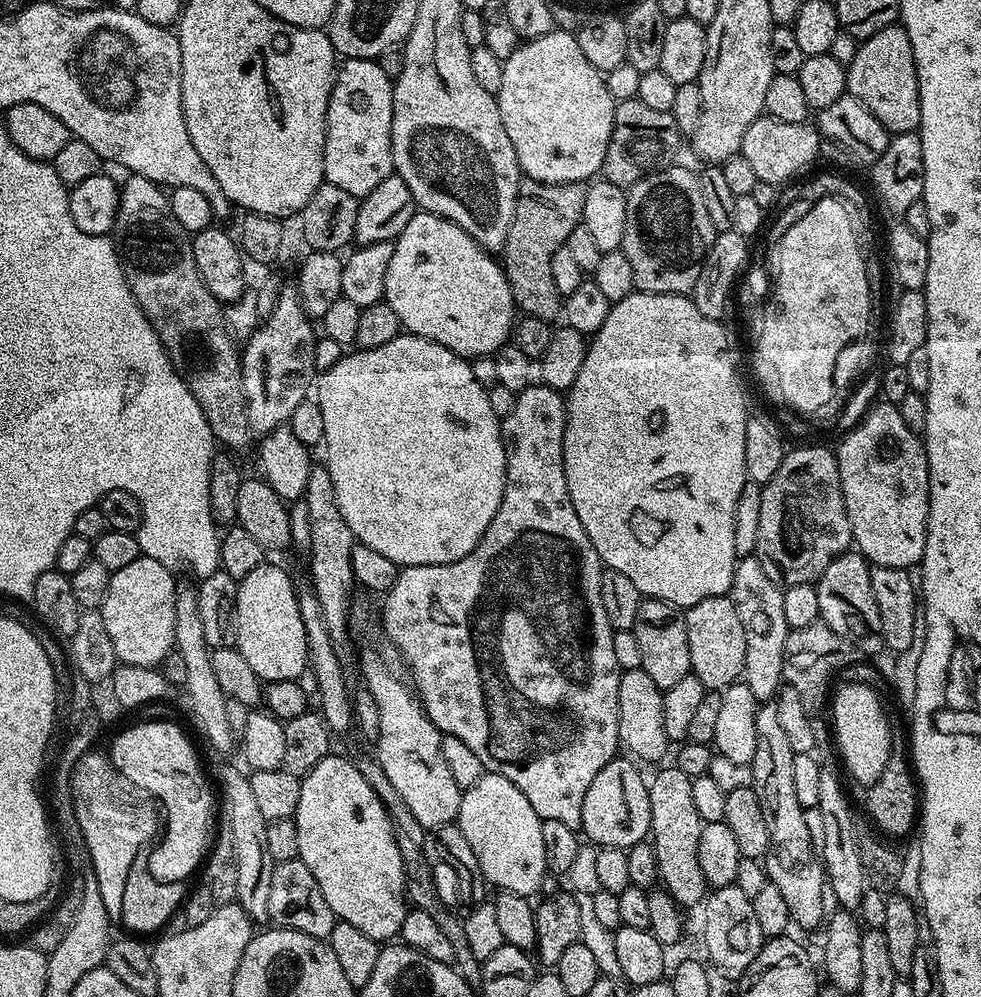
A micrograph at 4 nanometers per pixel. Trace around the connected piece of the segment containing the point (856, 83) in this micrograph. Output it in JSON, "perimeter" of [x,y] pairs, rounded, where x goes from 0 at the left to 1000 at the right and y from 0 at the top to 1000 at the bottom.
{"perimeter":[[[914,22],[903,26],[903,30],[895,30],[887,39],[877,44],[875,54],[871,54],[871,62],[862,65],[864,74],[863,95],[875,98],[895,122],[907,134],[934,132],[938,126],[938,79],[934,73],[932,50],[928,46],[928,34],[924,34],[922,25]]]}

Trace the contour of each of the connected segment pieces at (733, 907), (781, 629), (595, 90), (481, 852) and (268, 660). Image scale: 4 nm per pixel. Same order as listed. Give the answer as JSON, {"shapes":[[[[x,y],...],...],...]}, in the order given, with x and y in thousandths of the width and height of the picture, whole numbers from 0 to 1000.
{"shapes":[[[[749,887],[731,891],[717,904],[718,911],[718,951],[722,959],[738,975],[747,981],[753,981],[773,961],[773,953],[779,947],[777,929],[773,929],[773,920],[769,918],[767,900],[756,897]]],[[[755,557],[744,584],[744,597],[750,605],[756,632],[760,632],[760,668],[756,684],[765,688],[772,704],[790,703],[799,681],[799,653],[805,633],[801,611],[797,608],[799,596],[796,587],[785,584],[781,572],[777,572],[777,564],[773,564],[770,557]]],[[[564,30],[558,32],[552,38],[531,43],[530,47],[524,50],[524,54],[520,54],[520,58],[514,61],[512,90],[508,93],[508,99],[510,101],[510,113],[512,114],[512,126],[516,126],[516,135],[520,137],[520,142],[524,142],[524,154],[530,163],[531,174],[539,181],[551,181],[558,185],[586,185],[607,178],[616,168],[618,146],[622,142],[622,134],[624,133],[626,102],[622,98],[622,90],[618,90],[618,82],[614,73],[606,66],[601,66],[601,61],[598,60],[597,54],[593,54],[586,35],[582,31],[571,31]]],[[[494,773],[481,788],[472,791],[467,825],[479,853],[483,853],[483,861],[487,861],[494,884],[501,890],[503,887],[503,892],[539,901],[550,895],[552,881],[559,875],[551,821],[520,780]]],[[[268,564],[261,571],[255,572],[250,579],[243,583],[241,591],[241,651],[255,666],[259,676],[266,683],[301,682],[311,677],[314,665],[314,645],[312,644],[312,632],[308,628],[308,616],[304,612],[302,603],[303,587],[298,587],[294,574],[284,570],[281,566]]]]}

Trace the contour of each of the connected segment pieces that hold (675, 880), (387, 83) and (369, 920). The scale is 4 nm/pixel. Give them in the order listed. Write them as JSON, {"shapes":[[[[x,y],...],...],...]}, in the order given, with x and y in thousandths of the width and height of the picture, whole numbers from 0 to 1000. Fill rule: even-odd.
{"shapes":[[[[691,769],[677,770],[669,779],[664,779],[661,787],[661,799],[663,800],[663,846],[665,855],[669,858],[669,871],[673,874],[672,886],[677,894],[681,895],[693,908],[694,912],[702,913],[719,902],[723,889],[716,879],[716,869],[712,869],[712,841],[716,824],[712,820],[712,811],[707,808],[705,794],[705,779],[700,778]]],[[[352,59],[343,69],[343,80],[338,84],[338,93],[334,103],[334,125],[330,131],[330,180],[333,184],[345,187],[348,191],[353,191],[353,195],[361,195],[364,199],[369,199],[389,183],[389,179],[401,176],[400,168],[400,90],[401,81],[396,80],[396,76],[386,68],[383,60],[356,60]]],[[[341,756],[330,758],[328,764],[324,764],[324,768],[320,768],[320,772],[313,774],[307,781],[304,808],[300,821],[304,828],[304,862],[312,869],[316,869],[316,877],[320,877],[320,885],[324,885],[328,898],[332,900],[336,913],[340,913],[344,923],[357,925],[357,929],[369,933],[369,937],[377,937],[377,941],[381,941],[384,945],[396,945],[407,940],[411,923],[415,921],[418,914],[418,904],[412,898],[410,857],[406,857],[406,845],[402,845],[402,832],[398,828],[398,820],[391,810],[391,805],[385,800],[385,796],[381,796],[377,784],[373,784],[373,780],[369,780],[369,776],[365,776],[362,765],[358,761],[354,762],[351,758],[341,758]]]]}

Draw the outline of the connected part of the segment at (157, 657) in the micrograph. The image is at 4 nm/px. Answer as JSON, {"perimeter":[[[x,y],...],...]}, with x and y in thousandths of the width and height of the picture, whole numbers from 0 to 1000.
{"perimeter":[[[146,556],[133,564],[133,568],[114,575],[108,600],[100,612],[108,624],[108,632],[116,644],[116,656],[122,666],[158,670],[166,667],[171,655],[176,653],[180,585],[176,571]]]}

